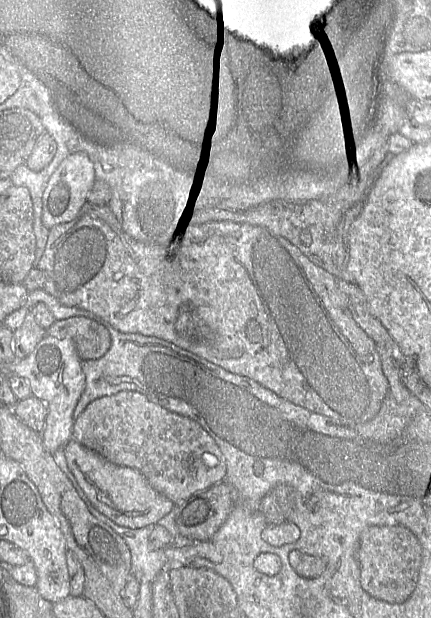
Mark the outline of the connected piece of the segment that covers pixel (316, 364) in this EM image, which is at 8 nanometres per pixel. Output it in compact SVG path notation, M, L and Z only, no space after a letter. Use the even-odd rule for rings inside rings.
M83 205L79 214L70 222L49 229L44 253L37 266L45 275L43 289L61 304L89 311L123 333L139 333L161 338L194 353L223 369L254 380L280 397L321 414L333 422L353 426L373 418L388 392L388 382L381 367L380 355L374 340L354 320L348 308L347 296L338 287L338 278L312 262L296 246L268 229L247 223L232 221L205 221L199 225L177 225L168 233L149 242L133 239L126 234L108 205ZM189 303L200 319L214 334L214 341L198 340L193 334L183 334L176 329L180 307Z

